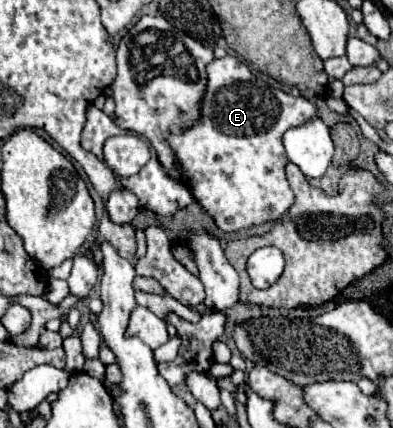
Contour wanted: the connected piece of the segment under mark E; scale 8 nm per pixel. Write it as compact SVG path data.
M224 56L210 62L208 66L208 88L200 124L186 130L184 134L172 134L168 142L178 154L180 166L186 172L186 184L190 186L196 202L216 220L216 226L220 230L234 232L268 220L278 220L294 204L294 194L284 174L288 158L282 136L286 130L302 126L312 118L318 118L316 104L302 96L294 98L278 88L270 88L268 84L258 80L242 60Z

